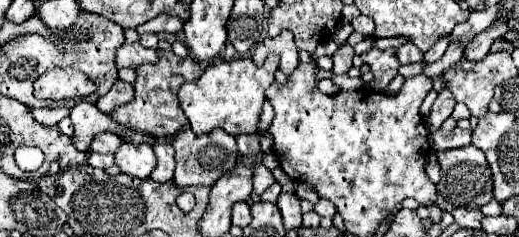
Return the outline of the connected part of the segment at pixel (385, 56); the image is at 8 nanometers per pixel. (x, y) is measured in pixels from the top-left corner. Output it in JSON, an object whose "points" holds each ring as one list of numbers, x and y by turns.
{"points":[[372,48,366,54,362,54,364,64,370,66,372,74,374,74,374,82,370,84,376,92,384,92,386,86,394,80,394,76,398,74,398,58,396,58,396,50,388,48,388,50,378,50]]}

